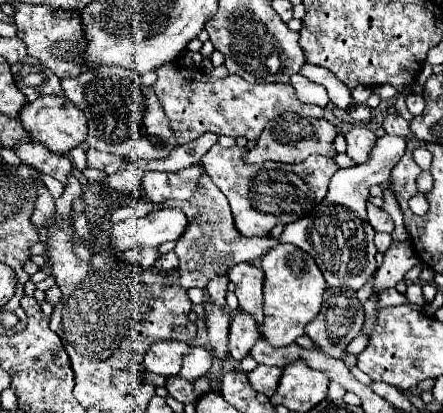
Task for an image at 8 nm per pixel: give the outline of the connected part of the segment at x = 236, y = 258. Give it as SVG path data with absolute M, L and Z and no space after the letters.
M203 171L199 177L199 185L195 189L195 195L187 201L167 201L165 207L177 207L189 217L187 231L175 245L175 253L179 255L179 281L185 289L189 287L207 287L211 275L225 275L229 267L237 263L251 263L259 257L263 257L271 247L275 247L279 241L275 237L255 237L247 239L235 231L233 215L227 203L227 197L211 183L209 175Z

